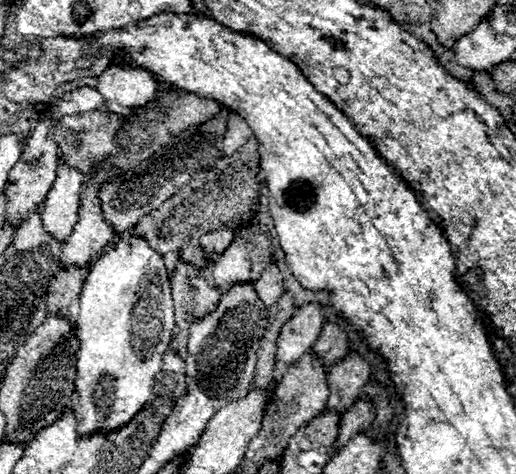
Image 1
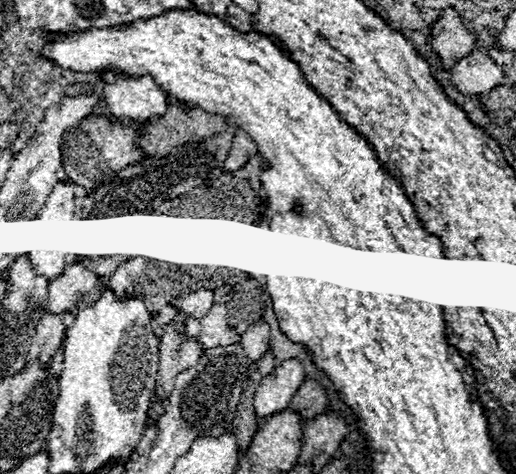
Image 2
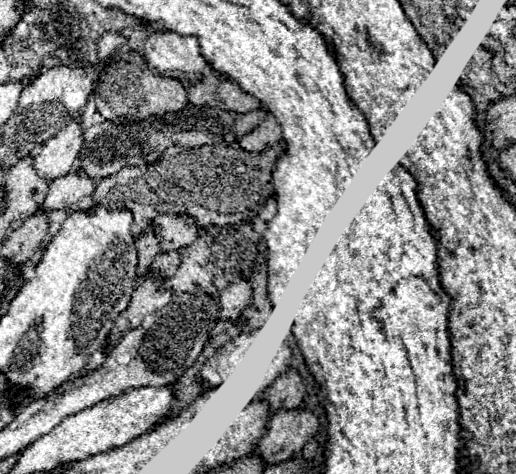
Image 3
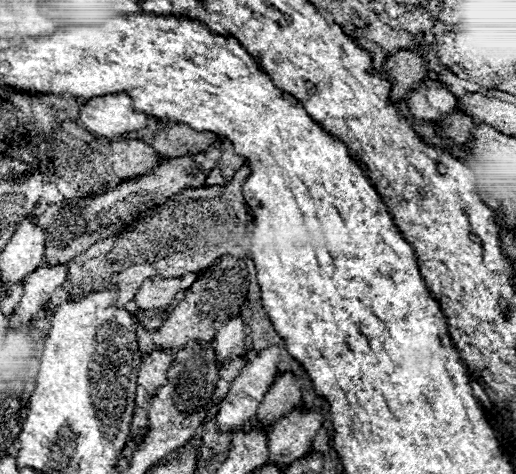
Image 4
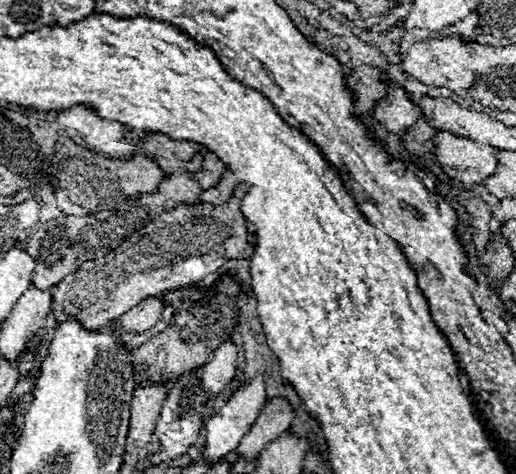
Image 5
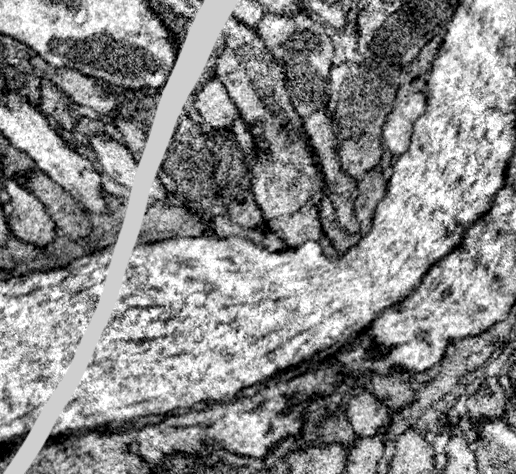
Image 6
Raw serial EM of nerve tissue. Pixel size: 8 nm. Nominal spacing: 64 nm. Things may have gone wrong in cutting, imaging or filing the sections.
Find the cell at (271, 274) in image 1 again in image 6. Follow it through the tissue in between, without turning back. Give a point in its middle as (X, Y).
(118, 164)

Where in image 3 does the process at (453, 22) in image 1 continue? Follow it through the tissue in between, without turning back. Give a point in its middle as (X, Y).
(506, 120)

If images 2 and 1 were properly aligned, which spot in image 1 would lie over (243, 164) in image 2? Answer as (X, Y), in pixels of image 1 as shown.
(243, 153)

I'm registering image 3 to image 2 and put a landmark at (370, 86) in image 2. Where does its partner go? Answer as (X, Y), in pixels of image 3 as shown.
(431, 135)

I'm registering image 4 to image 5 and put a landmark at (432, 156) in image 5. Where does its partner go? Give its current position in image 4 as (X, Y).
(457, 152)

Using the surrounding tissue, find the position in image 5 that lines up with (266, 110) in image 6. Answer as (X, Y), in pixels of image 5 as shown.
(122, 278)

